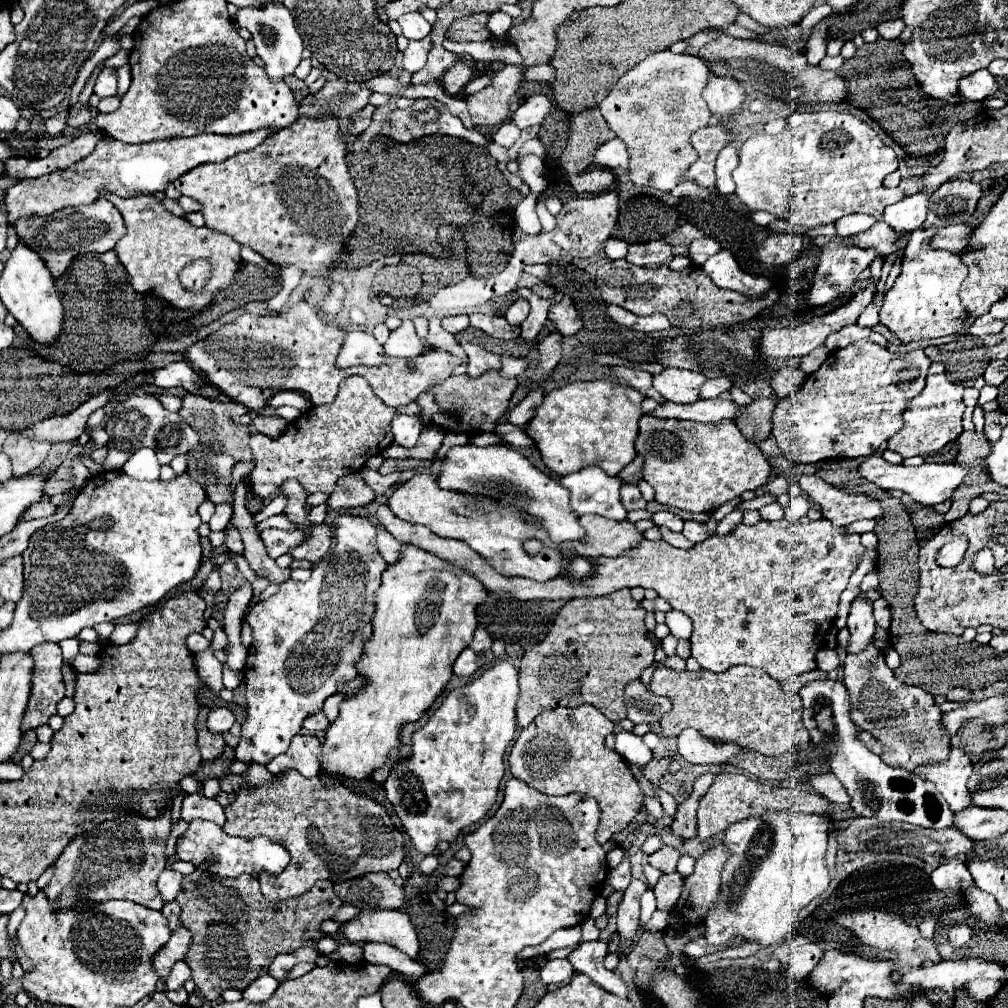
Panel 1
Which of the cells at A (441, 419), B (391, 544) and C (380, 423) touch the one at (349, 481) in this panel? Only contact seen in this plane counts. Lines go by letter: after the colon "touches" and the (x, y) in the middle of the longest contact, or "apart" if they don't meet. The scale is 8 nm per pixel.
A: apart
B: apart
C: touches (340, 477)

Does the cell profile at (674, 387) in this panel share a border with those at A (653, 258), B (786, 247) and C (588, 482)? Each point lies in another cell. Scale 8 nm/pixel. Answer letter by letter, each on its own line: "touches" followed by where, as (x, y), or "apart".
A: apart
B: apart
C: apart

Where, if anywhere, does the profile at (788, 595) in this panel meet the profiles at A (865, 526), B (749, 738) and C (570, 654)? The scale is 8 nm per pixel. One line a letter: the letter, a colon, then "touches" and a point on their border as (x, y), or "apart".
A: touches (850, 533)
B: touches (741, 664)
C: touches (597, 594)

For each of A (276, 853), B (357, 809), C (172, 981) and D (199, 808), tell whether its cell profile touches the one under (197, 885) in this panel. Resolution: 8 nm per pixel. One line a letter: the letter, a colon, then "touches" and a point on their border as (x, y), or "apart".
A: touches (224, 875)
B: touches (290, 897)
C: touches (188, 966)
D: apart

